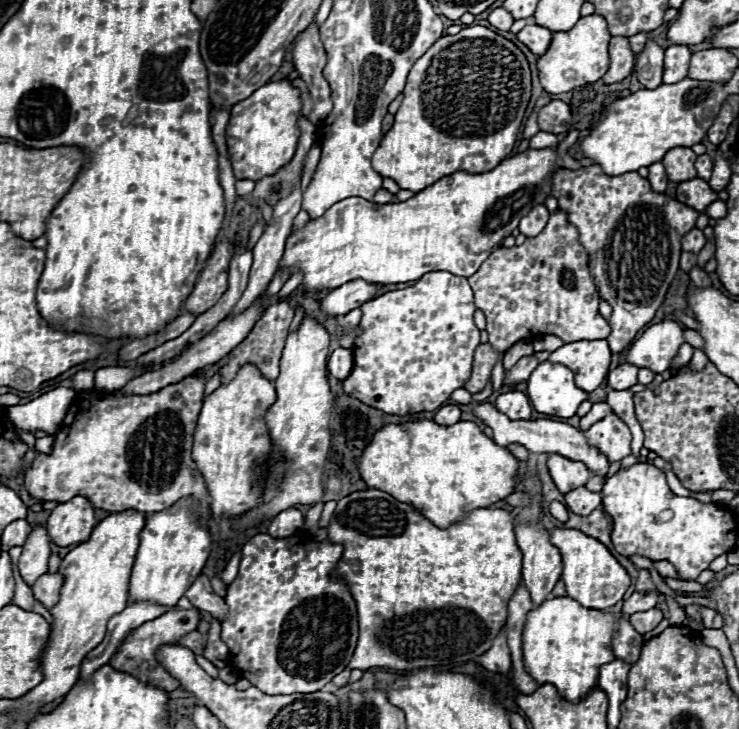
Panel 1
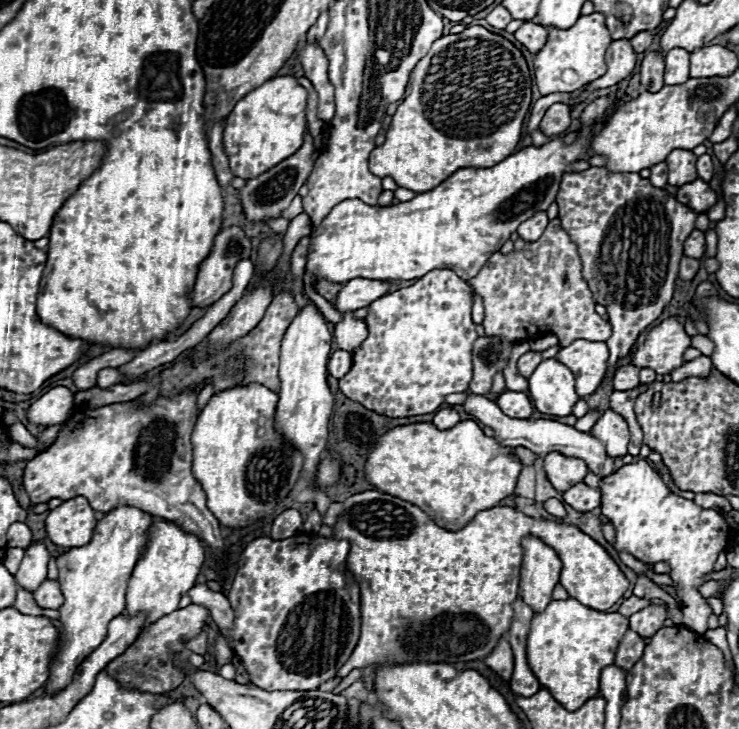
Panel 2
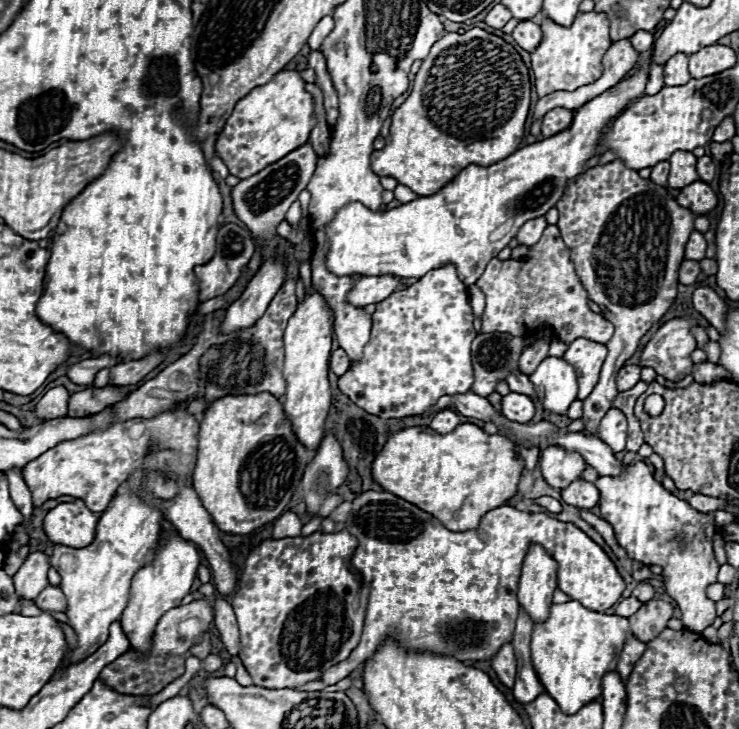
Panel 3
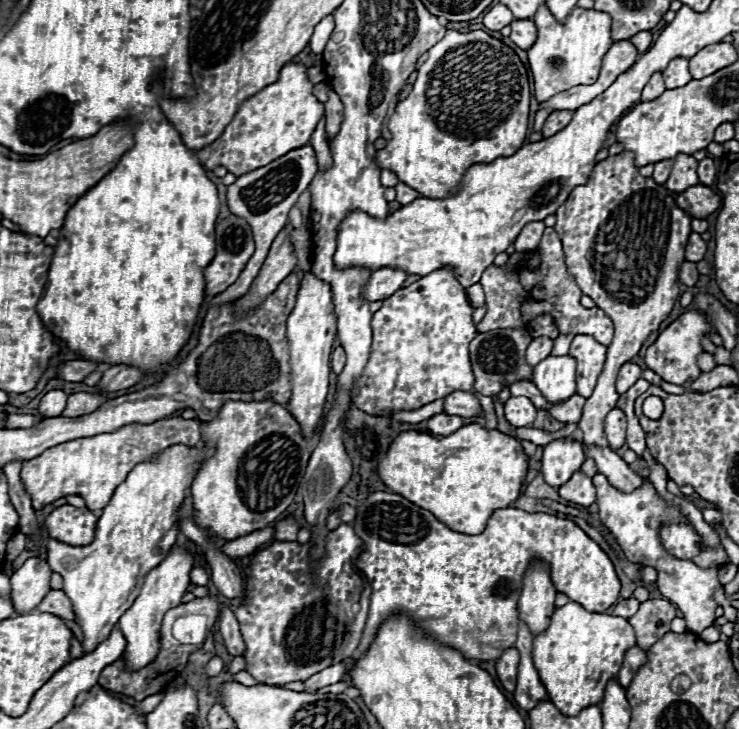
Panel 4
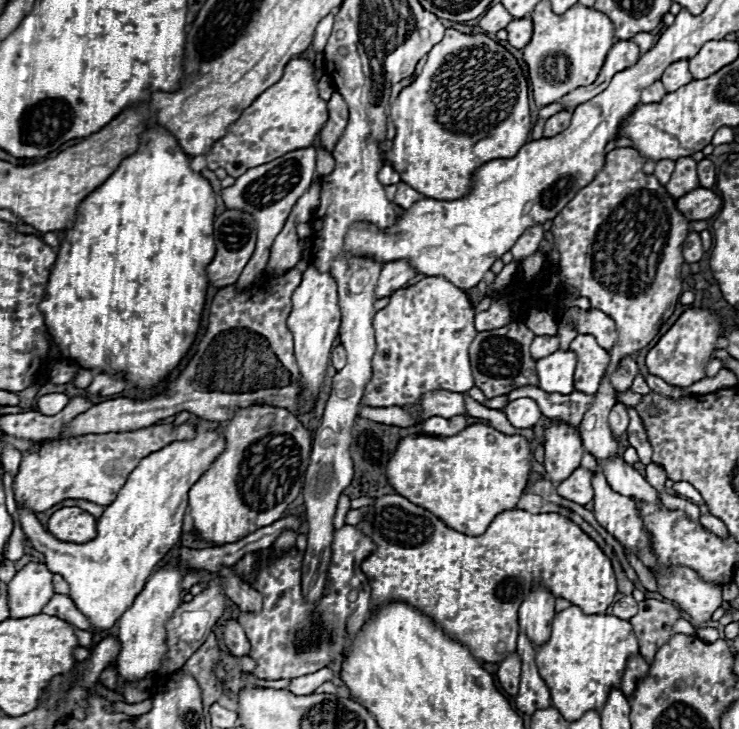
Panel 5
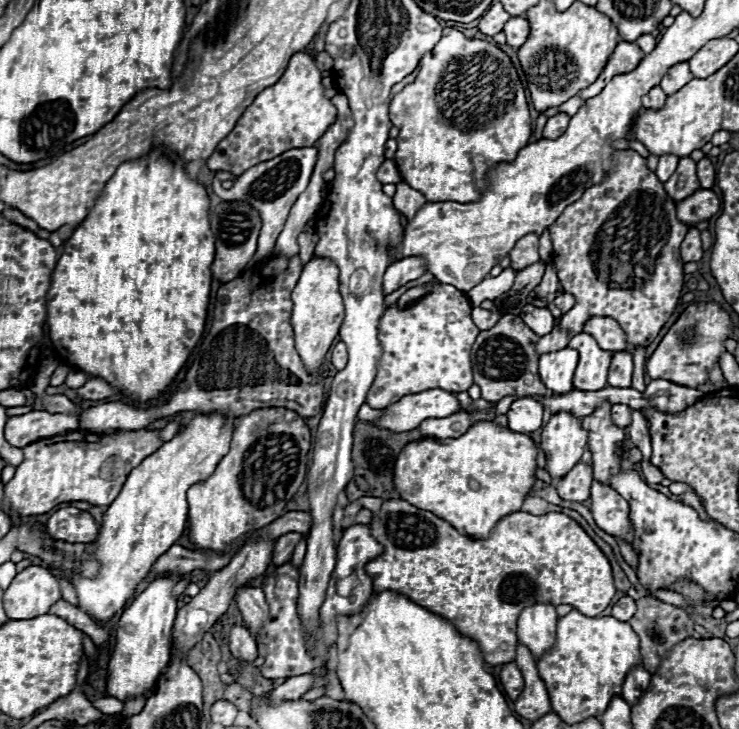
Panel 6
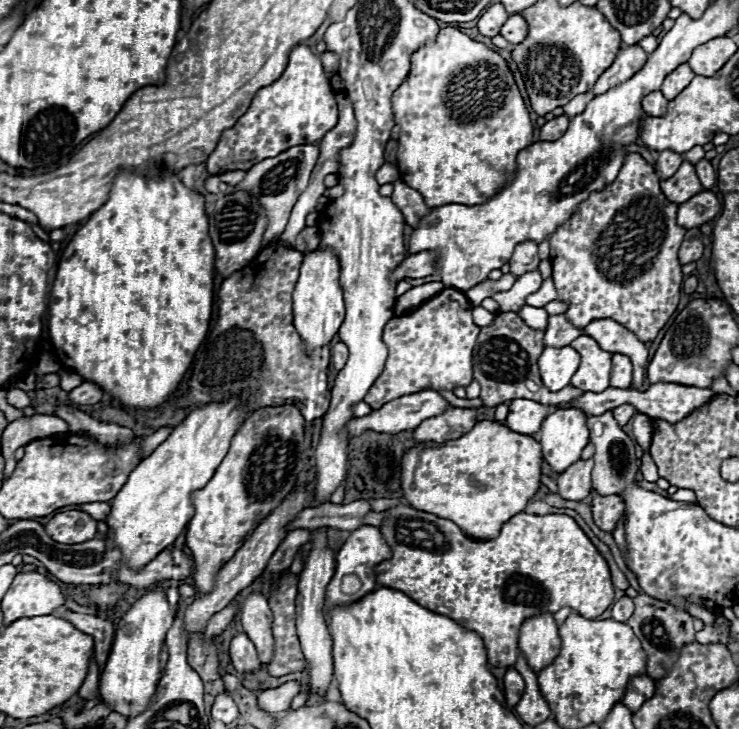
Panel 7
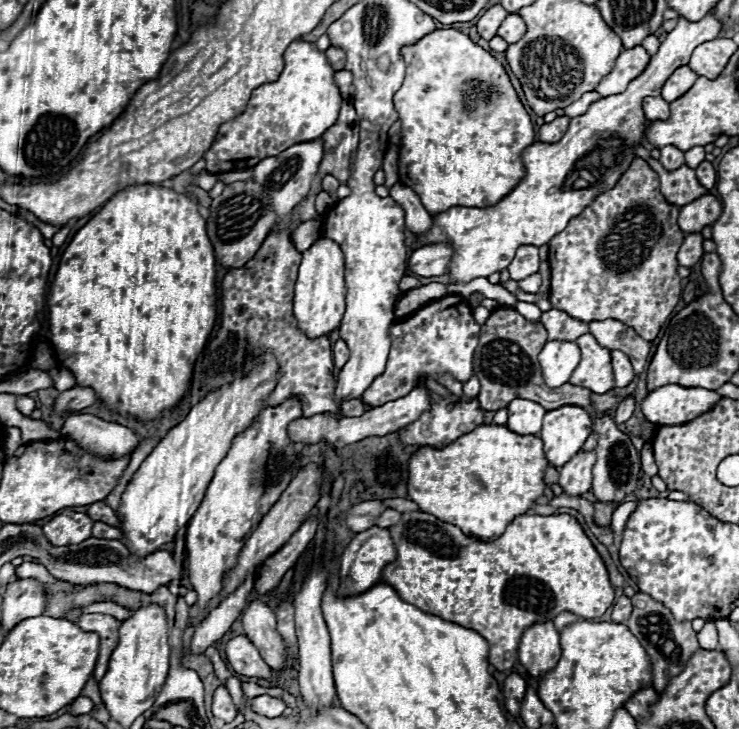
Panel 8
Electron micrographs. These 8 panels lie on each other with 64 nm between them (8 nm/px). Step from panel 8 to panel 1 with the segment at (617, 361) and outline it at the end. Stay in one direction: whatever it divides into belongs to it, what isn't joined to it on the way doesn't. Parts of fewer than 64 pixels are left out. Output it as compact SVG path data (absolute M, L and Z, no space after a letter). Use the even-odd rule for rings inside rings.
M620 364L608 374L608 386L612 390L628 390L638 384L638 368L632 364Z

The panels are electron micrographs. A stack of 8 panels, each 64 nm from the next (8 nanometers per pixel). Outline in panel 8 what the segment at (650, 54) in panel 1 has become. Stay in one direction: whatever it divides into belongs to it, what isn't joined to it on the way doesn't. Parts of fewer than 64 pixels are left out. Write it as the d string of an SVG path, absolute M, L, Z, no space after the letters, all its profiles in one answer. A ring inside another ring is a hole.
M648 96L644 100L644 114L648 120L668 120L670 104L664 102L660 96Z

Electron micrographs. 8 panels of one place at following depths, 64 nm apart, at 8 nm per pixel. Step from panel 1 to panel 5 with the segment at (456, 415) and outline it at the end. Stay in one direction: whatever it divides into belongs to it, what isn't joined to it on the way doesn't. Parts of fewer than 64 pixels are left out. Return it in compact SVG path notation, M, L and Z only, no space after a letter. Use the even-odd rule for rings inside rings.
M432 416L422 422L422 430L428 436L456 436L466 428L466 416L452 416L452 418L440 418Z

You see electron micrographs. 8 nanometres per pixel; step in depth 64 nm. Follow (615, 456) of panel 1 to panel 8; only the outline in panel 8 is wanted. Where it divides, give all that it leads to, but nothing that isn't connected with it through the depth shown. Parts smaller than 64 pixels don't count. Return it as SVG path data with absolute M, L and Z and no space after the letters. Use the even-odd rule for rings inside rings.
M628 394L620 404L618 404L618 408L616 408L616 414L614 414L614 420L616 420L616 424L622 424L622 422L626 422L630 416L632 416L632 412L634 412L634 394Z

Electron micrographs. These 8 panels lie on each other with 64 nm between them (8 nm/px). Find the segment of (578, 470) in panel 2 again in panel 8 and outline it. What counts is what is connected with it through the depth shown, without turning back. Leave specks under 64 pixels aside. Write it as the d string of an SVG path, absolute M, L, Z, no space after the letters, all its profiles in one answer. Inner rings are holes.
M556 408L556 410L546 412L540 438L544 440L544 452L550 464L556 468L564 466L584 446L590 432L592 432L592 418L584 408Z

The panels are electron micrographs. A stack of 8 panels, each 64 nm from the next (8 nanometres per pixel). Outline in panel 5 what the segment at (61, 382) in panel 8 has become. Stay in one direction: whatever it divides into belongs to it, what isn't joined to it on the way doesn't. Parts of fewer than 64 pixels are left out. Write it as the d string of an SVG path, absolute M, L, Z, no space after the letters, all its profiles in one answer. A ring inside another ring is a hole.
M82 370L76 374L76 378L72 380L72 384L76 388L86 388L86 384L90 384L90 380L94 380L94 376L98 374L98 370Z

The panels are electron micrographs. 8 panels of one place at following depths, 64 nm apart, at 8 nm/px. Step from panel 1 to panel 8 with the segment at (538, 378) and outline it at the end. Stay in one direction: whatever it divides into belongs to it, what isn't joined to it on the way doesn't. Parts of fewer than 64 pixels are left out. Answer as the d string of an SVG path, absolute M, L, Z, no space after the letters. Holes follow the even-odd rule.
M548 340L538 356L546 384L550 388L558 388L566 384L580 362L578 344L574 340Z

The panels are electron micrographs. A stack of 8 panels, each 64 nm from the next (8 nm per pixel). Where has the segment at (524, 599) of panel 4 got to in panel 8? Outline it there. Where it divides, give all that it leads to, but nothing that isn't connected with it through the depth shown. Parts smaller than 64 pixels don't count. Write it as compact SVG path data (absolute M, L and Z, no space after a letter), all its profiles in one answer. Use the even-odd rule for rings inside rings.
M552 622L534 624L524 632L518 648L518 658L532 678L546 676L546 672L550 672L550 668L554 668L554 664L558 662L560 656L558 638L560 634L556 632Z

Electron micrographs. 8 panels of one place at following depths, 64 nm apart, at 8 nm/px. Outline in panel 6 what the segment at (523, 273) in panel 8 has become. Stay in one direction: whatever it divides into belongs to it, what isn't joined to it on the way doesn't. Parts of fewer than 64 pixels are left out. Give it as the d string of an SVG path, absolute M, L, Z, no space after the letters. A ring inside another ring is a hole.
M528 234L522 240L518 240L518 244L510 252L510 260L512 260L512 270L516 270L516 272L538 262L540 260L538 258L538 236Z

